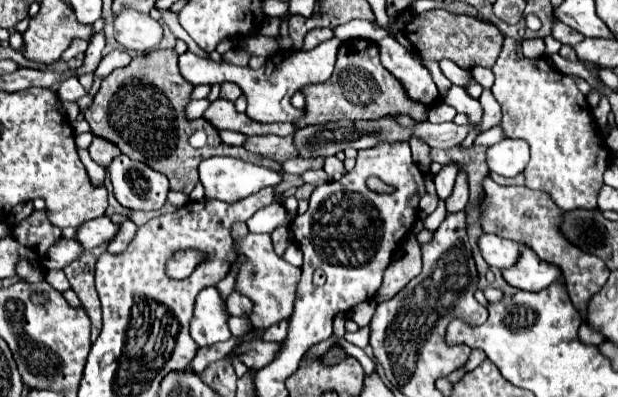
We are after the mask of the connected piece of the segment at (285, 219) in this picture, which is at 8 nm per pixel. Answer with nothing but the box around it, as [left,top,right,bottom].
[247,203,289,233]

